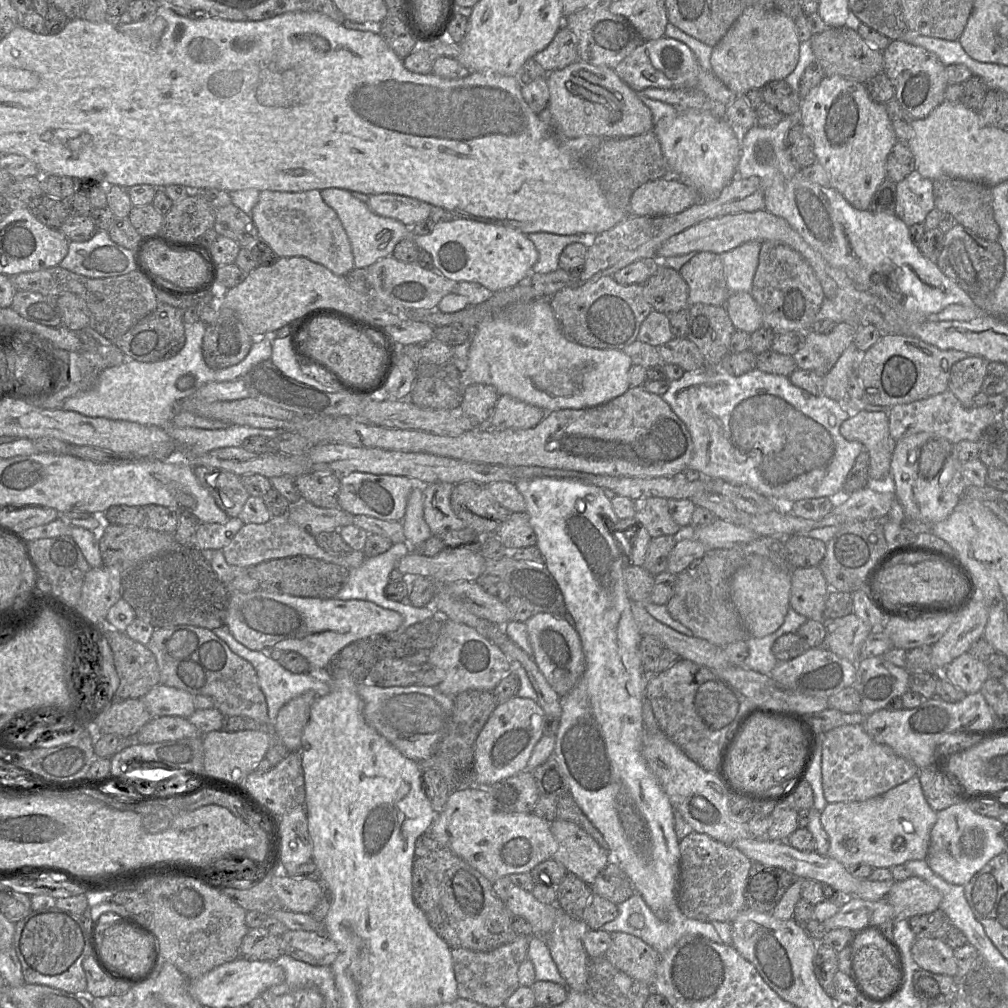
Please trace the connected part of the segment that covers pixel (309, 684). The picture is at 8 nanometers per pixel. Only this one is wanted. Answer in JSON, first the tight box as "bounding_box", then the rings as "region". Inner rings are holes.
{"bounding_box":[213,626,332,725],"region":[[[226,626],[213,630],[213,633],[224,641],[228,647],[238,656],[248,661],[255,669],[259,686],[265,696],[268,709],[269,724],[275,725],[280,709],[290,700],[312,691],[317,697],[329,694],[332,690],[332,679],[323,675],[310,675],[308,673],[294,674],[286,670],[281,664],[268,656],[267,652],[250,650],[238,642]]]}

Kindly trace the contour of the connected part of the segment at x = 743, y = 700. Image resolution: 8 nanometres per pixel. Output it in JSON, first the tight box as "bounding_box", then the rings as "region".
{"bounding_box":[645,659,753,772],"region":[[[678,659],[671,667],[655,675],[648,675],[645,691],[659,729],[699,766],[714,772],[722,745],[738,722],[753,708],[752,702],[715,671],[687,659]]]}

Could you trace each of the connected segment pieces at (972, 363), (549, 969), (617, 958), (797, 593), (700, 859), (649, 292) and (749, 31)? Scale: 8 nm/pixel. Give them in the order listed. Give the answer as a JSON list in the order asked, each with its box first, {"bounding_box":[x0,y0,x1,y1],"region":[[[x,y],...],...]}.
[{"bounding_box":[948,356,987,407],"region":[[[968,356],[956,362],[950,370],[948,390],[966,407],[973,407],[972,401],[981,391],[986,378],[987,361],[979,356]]]},{"bounding_box":[528,937,564,985],"region":[[[530,937],[528,959],[534,966],[536,981],[551,981],[560,985],[564,984],[564,979],[559,973],[543,938]]]},{"bounding_box":[604,934,660,986],"region":[[[610,934],[611,945],[604,957],[631,978],[652,986],[660,960],[658,952],[631,934]]]},{"bounding_box":[790,567,831,619],"region":[[[819,567],[792,569],[790,579],[790,608],[808,619],[822,619],[831,589]]]},{"bounding_box":[677,831,753,923],"region":[[[696,831],[680,842],[677,902],[690,919],[731,923],[746,908],[744,892],[753,861],[735,847]]]},{"bounding_box":[643,266,689,314],"region":[[[659,266],[643,285],[645,300],[657,312],[670,314],[687,310],[689,289],[680,274],[669,267]]]},{"bounding_box":[710,7,800,95],"region":[[[750,7],[743,11],[720,42],[713,47],[710,64],[713,74],[732,92],[744,95],[769,82],[785,80],[799,59],[800,41],[794,21],[773,10]]]}]

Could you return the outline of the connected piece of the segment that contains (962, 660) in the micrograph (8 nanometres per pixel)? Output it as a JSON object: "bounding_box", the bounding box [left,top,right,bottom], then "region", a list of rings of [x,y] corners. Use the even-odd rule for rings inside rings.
{"bounding_box":[941,652,990,694],"region":[[[967,652],[945,666],[941,673],[952,685],[966,694],[979,692],[983,683],[990,677],[986,663]]]}

